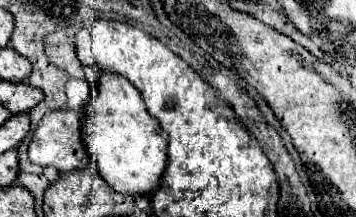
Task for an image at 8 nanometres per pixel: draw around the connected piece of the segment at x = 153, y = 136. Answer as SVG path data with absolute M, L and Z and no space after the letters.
M102 74L94 100L86 106L82 132L90 152L96 156L102 178L116 188L116 192L136 198L150 196L158 188L168 162L168 144L160 134L158 120L148 114L140 92L124 78Z

